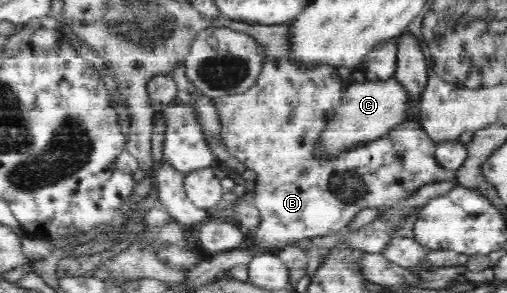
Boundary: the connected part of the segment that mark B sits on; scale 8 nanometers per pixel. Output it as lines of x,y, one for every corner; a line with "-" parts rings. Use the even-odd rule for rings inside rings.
274,60
263,62
261,71
259,71
259,77
257,77
255,85
251,89
239,95
223,96
213,101
217,113
217,120
219,120
220,139
222,139
226,149
231,153
233,159
237,159
239,163
245,165
246,169
251,169
251,171
255,171
257,174
255,182
257,183
258,193
253,204
261,213
261,216
263,216
263,221
261,221
259,229
250,235
252,239
249,242
249,255
252,255
252,259
257,259
259,255
278,256
287,247
301,248
303,243
313,241
313,239
333,237
333,235
343,232
347,225
363,209
377,208
381,215
391,204
407,198
407,195
413,195
420,187
426,186
427,184
450,182
459,185
457,183
456,172
445,171
443,168
437,166
435,156
433,156
436,145
427,138
425,130
417,130
415,126
404,125
404,123
398,125
393,133
381,141
371,142
370,145
363,146
361,149
351,150
350,153
343,154
338,161
317,162
316,159
315,161
311,161
311,147
313,147
319,135
323,133
324,127
327,127
327,122
332,115
331,103
337,103
339,95
341,95
341,83
337,81
337,87
335,87
335,81
331,81
331,69
317,69
313,73
305,74
299,73
299,70
292,69
291,65
288,65
288,61
279,62

